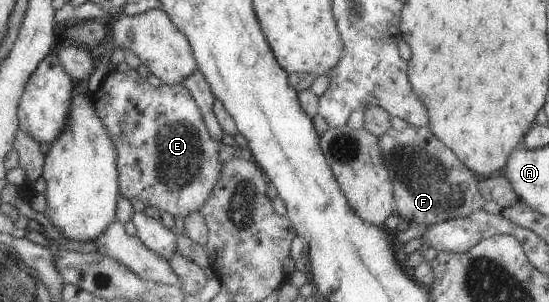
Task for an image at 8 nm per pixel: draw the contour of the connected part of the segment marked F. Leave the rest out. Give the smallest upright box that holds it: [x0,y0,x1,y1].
[377,125,484,224]

